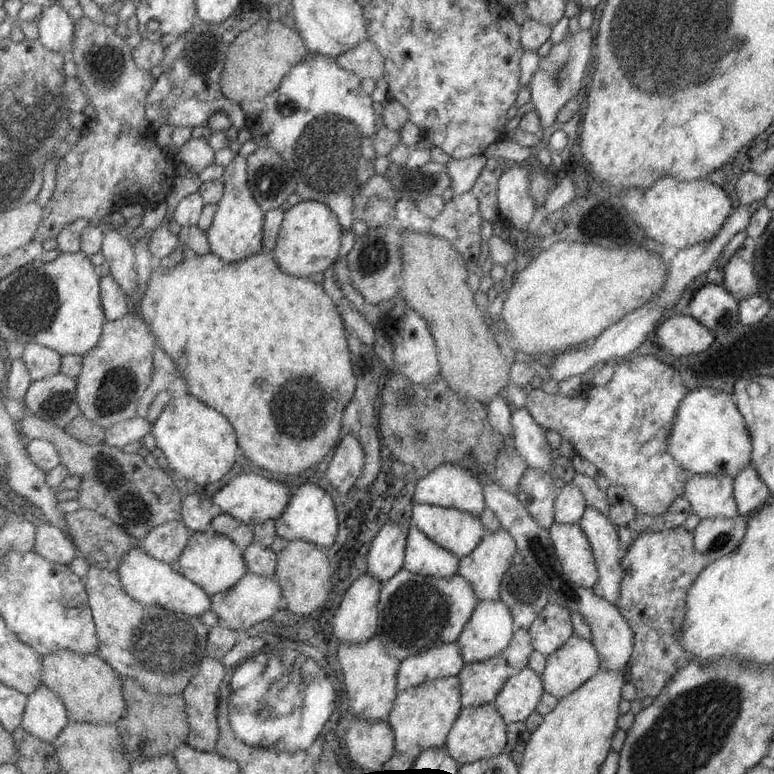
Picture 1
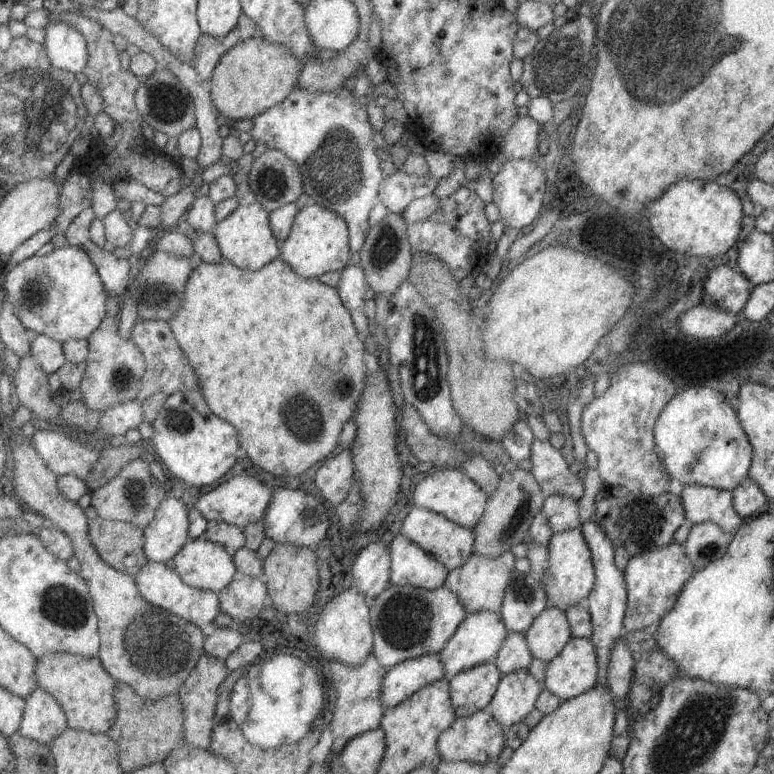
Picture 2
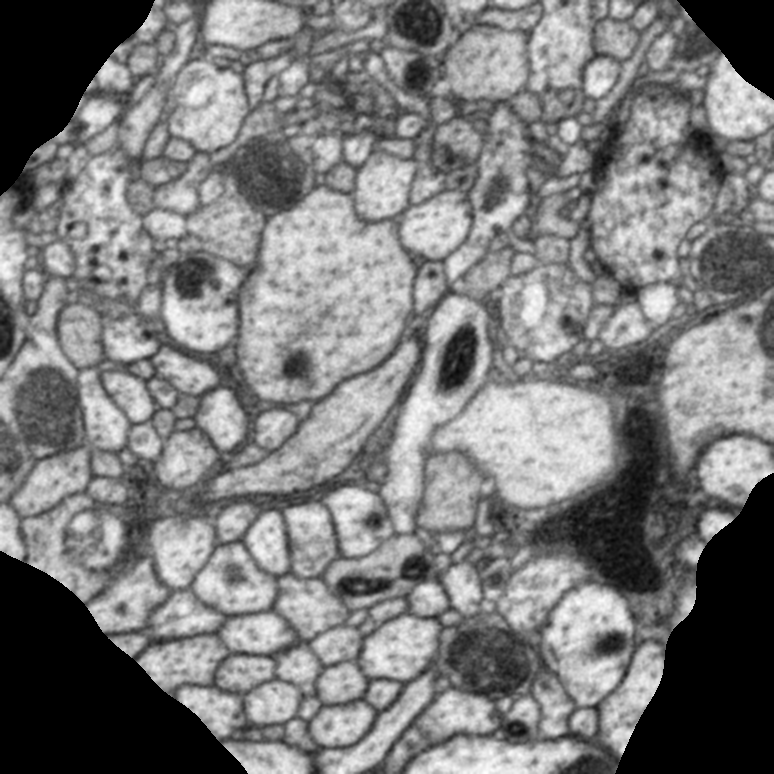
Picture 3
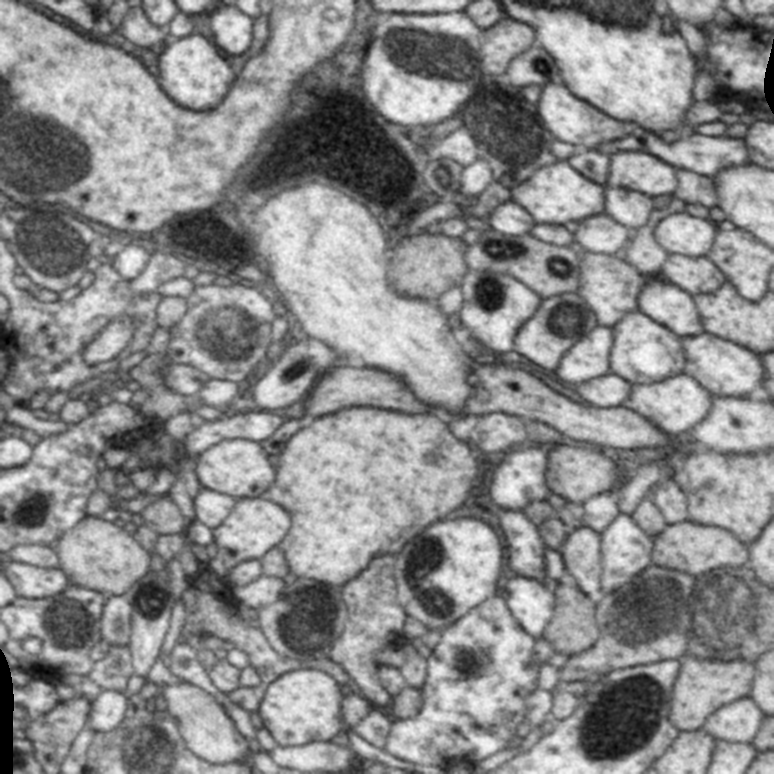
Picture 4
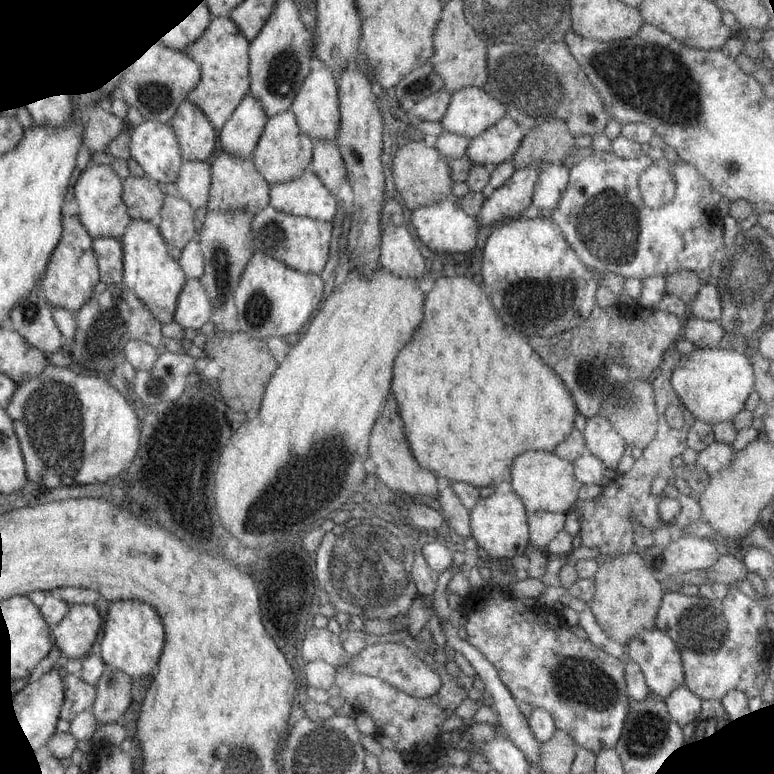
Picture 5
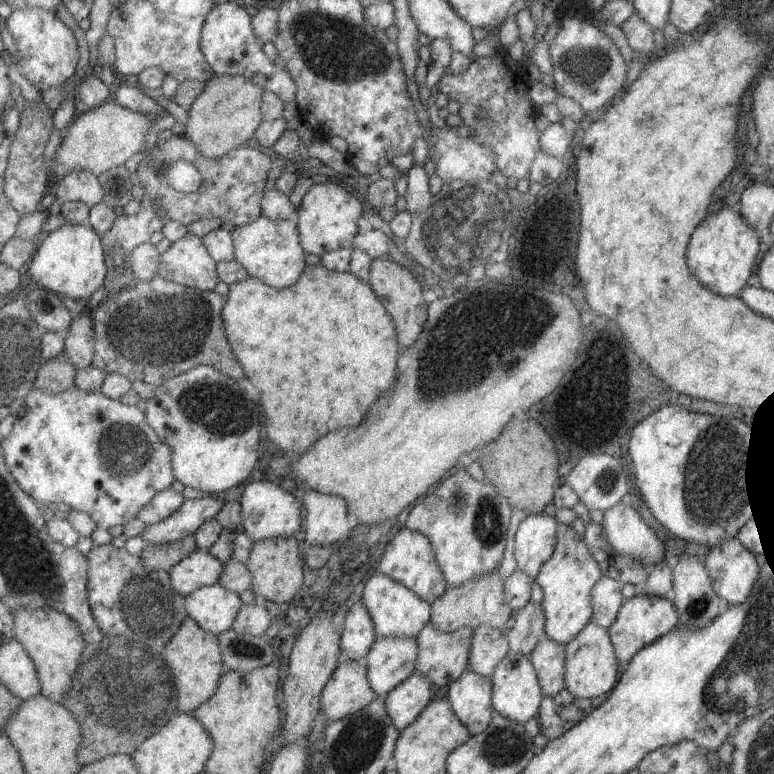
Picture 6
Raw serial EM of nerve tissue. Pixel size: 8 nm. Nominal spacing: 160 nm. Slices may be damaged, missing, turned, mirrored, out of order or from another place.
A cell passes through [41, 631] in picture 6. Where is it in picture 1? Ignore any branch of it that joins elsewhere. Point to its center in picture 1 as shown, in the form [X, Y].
[93, 690]

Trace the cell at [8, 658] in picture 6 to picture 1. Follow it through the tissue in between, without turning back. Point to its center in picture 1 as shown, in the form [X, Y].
[48, 716]

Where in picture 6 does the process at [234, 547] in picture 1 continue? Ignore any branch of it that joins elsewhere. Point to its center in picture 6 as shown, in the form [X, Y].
[201, 569]

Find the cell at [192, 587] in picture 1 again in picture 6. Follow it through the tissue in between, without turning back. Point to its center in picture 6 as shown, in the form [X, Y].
[215, 609]

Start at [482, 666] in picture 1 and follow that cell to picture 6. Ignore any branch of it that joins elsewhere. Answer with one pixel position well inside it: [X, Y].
[470, 696]

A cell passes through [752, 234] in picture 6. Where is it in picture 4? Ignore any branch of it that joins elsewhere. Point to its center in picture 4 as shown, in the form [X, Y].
[192, 73]

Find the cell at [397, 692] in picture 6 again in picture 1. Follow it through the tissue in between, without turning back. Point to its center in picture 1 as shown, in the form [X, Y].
[491, 627]

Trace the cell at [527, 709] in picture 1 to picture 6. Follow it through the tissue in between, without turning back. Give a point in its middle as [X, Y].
[516, 695]

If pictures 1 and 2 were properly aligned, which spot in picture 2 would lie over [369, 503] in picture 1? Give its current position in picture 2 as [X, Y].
[366, 505]

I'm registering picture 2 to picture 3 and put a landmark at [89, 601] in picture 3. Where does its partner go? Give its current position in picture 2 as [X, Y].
[309, 749]

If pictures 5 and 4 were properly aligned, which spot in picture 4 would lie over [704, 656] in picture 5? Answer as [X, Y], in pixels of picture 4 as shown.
[43, 620]

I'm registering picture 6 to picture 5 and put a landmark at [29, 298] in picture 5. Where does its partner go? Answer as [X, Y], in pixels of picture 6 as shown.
[690, 600]

